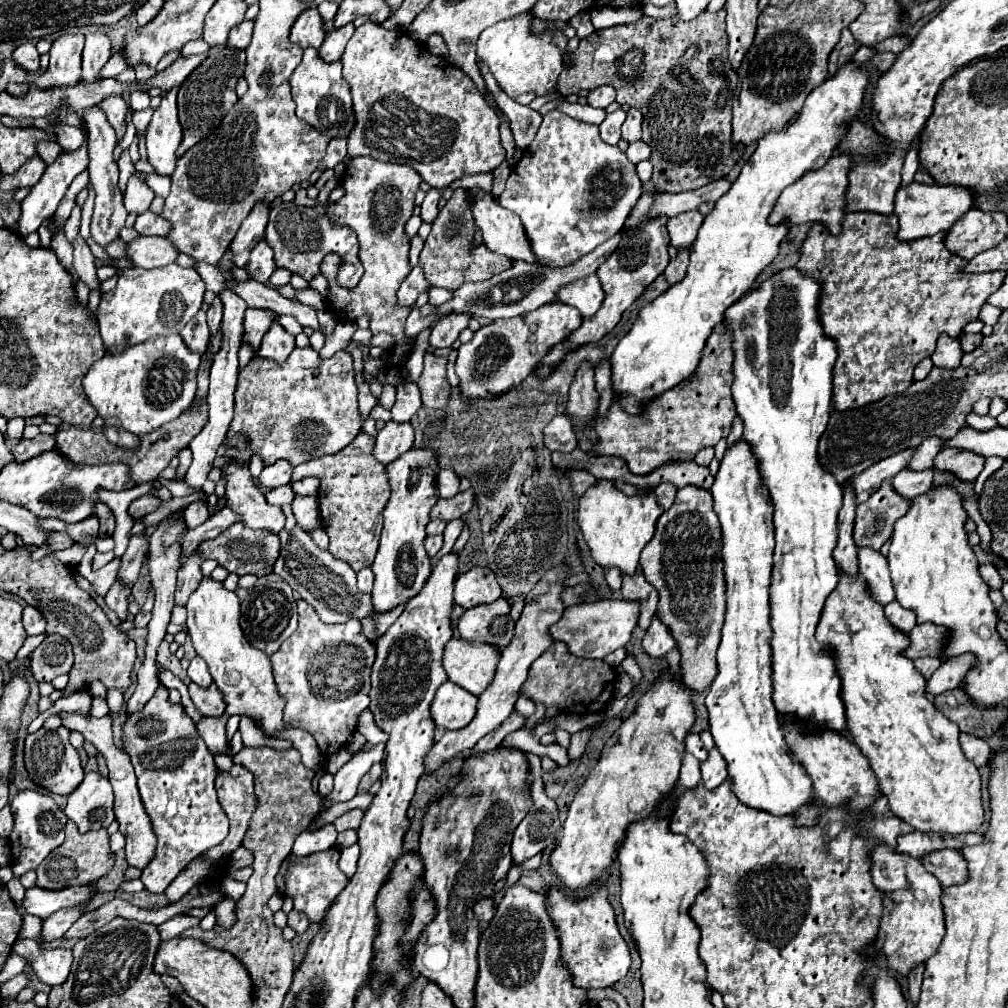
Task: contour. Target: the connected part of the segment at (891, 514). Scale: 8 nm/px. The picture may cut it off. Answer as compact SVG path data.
M887 480L869 500L857 506L853 540L859 548L867 546L881 550L881 546L893 536L893 524L909 510L911 500L899 496L893 484Z

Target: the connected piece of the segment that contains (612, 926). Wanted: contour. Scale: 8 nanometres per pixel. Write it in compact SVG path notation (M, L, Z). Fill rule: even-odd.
M549 886L549 908L547 914L559 932L561 962L573 976L577 988L607 988L619 982L631 966L631 956L625 940L621 938L615 922L613 908L607 900L607 890L599 888L587 898L573 900L559 892L557 886Z

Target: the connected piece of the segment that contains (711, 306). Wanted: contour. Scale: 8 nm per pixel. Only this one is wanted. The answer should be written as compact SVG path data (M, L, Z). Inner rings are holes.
M853 62L841 66L833 78L825 80L825 84L817 86L809 94L803 110L787 128L783 128L781 132L769 132L759 140L755 154L743 166L731 190L723 194L715 202L715 208L705 216L697 240L691 244L691 262L687 268L687 276L681 282L673 284L665 294L655 298L651 304L643 306L629 334L617 344L611 356L611 388L617 400L621 400L623 410L627 410L629 414L641 414L647 400L657 398L661 392L667 392L669 388L675 388L697 370L701 352L705 348L709 332L713 332L713 326L723 322L725 310L731 304L735 304L743 294L749 292L759 272L767 268L773 262L773 258L779 254L779 242L787 234L787 224L777 224L777 226L767 224L767 218L779 194L787 186L795 184L805 172L821 168L833 156L837 144L841 142L841 136L845 134L847 122L851 122L859 114L865 86L867 86L865 70L861 70Z

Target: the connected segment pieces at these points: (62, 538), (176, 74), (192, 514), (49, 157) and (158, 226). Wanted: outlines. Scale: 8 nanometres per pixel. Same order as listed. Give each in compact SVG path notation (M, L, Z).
M51 532L49 538L47 538L47 542L45 542L41 548L33 550L31 556L33 556L33 560L39 560L39 558L43 558L43 556L49 554L49 552L65 550L65 548L69 548L69 546L73 546L73 544L75 544L75 542L73 542L73 538L69 538L69 534L65 534L65 532Z
M199 54L199 56L189 56L189 58L181 56L181 58L179 58L177 62L173 62L165 72L159 72L159 74L149 82L149 86L151 86L151 88L159 86L163 92L165 92L165 90L171 90L173 86L179 86L207 56L209 56L209 54Z
M203 500L185 508L185 524L187 524L187 528L197 528L207 518L209 518L209 512L207 512L207 504Z
M41 140L41 144L37 144L37 154L43 158L45 164L55 162L57 156L59 156L59 152L61 152L61 146L59 144L53 144L49 140Z
M143 212L137 216L137 222L133 228L137 230L137 234L145 234L145 236L167 236L167 232L171 230L171 224L159 214Z

